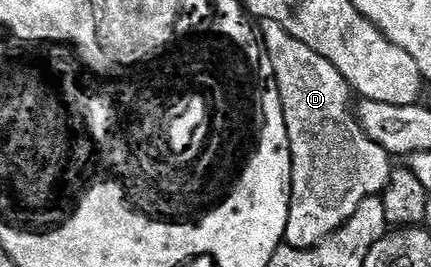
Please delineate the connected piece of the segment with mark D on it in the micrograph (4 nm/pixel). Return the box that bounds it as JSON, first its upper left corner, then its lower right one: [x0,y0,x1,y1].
[258,21,394,249]

